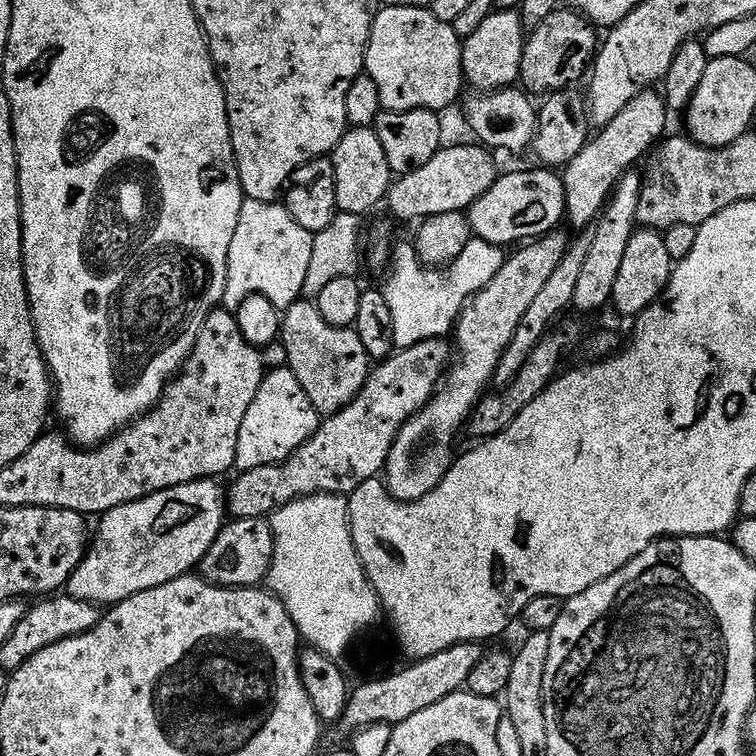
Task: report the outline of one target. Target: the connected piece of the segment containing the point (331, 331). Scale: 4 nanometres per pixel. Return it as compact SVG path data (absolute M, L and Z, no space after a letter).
M315 303L292 304L282 312L282 343L287 356L287 367L302 382L306 398L321 417L340 412L364 388L370 371L370 357L355 330L332 328L322 318Z

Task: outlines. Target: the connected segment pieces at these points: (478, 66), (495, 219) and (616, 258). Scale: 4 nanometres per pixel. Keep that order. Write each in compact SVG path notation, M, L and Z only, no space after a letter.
M494 10L486 22L482 22L482 26L463 41L464 79L476 90L505 89L521 79L526 28L524 32L524 20L518 13L516 10Z
M555 171L551 176L516 176L516 180L506 180L501 175L500 178L504 184L493 184L491 190L482 194L482 198L475 200L471 208L467 209L466 215L472 223L472 231L479 239L501 246L516 243L519 245L551 232L565 219L564 186L561 177Z
M625 174L620 177L598 223L595 225L596 237L592 240L592 249L588 252L588 261L580 268L580 276L575 277L576 289L574 290L571 307L580 312L596 312L599 308L609 307L612 296L612 287L618 278L618 270L622 266L622 258L626 254L626 246L630 246L630 238L638 231L638 217L640 214L641 177Z

